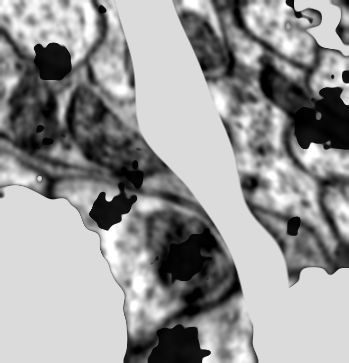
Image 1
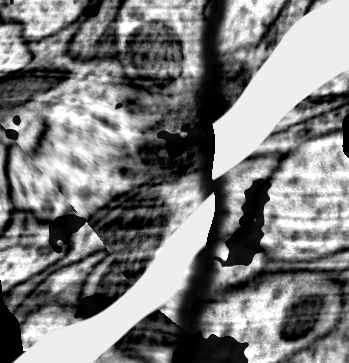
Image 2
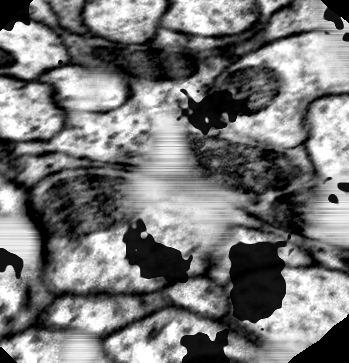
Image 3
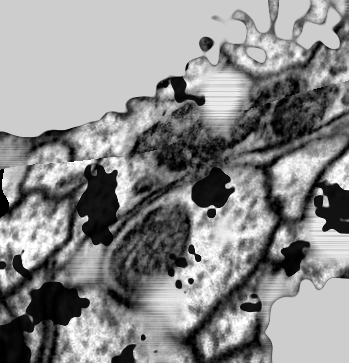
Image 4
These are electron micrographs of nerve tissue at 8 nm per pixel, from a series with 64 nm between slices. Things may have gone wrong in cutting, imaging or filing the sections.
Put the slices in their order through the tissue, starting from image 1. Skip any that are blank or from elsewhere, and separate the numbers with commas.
1, 4, 3, 2

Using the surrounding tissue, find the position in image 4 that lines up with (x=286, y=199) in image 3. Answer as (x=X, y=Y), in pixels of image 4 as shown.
(x=281, y=114)

